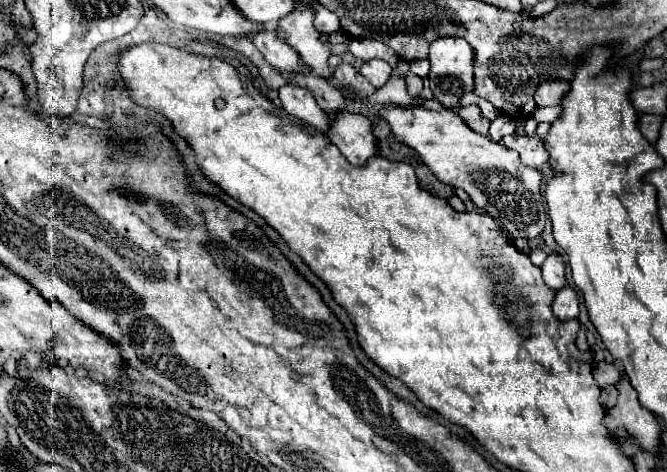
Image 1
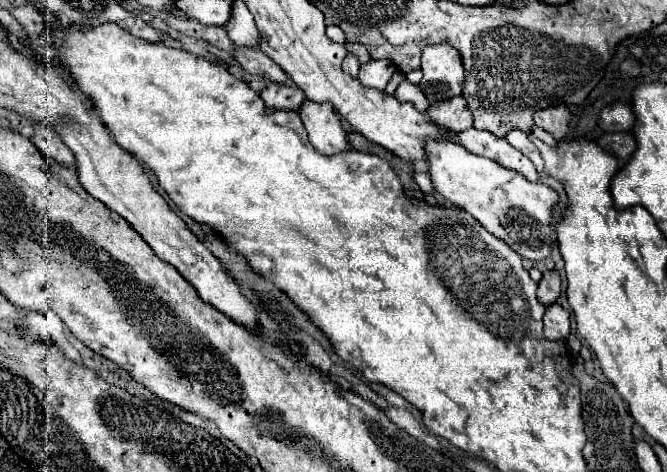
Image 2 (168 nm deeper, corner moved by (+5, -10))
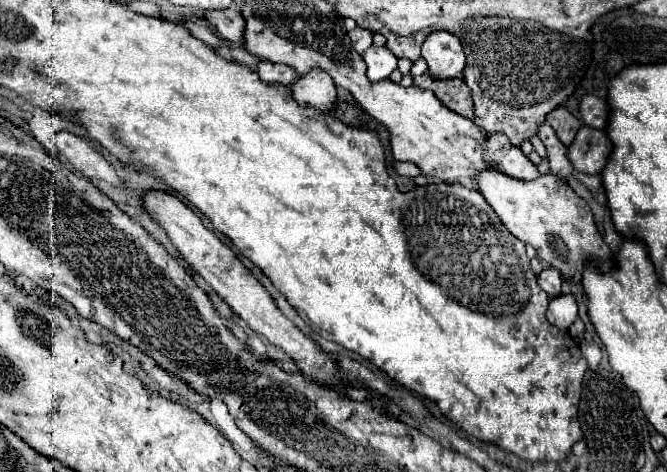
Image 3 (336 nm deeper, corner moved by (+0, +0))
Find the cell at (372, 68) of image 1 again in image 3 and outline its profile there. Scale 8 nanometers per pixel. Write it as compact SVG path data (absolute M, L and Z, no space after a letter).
M371 46L365 54L363 60L367 64L367 78L371 82L379 82L389 78L389 74L397 68L397 56L385 48L385 46Z

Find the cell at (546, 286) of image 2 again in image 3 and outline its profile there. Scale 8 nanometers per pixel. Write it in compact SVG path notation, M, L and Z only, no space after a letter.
M543 268L543 272L537 276L537 284L541 286L541 290L545 290L549 294L549 298L555 298L561 294L561 274L555 268Z

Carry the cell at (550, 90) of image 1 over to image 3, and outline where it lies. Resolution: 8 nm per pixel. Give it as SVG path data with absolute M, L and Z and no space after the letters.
M555 108L551 114L547 114L547 122L551 124L551 128L555 130L557 138L569 146L577 134L577 130L581 128L581 122L567 110L567 108Z

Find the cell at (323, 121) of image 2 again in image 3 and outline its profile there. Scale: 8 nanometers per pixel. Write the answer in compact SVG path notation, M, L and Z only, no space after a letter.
M311 70L307 76L299 76L295 84L291 84L291 90L293 90L293 98L297 98L297 104L299 106L315 106L323 112L329 112L337 100L337 90L335 90L335 84L331 80L331 76L323 70Z

